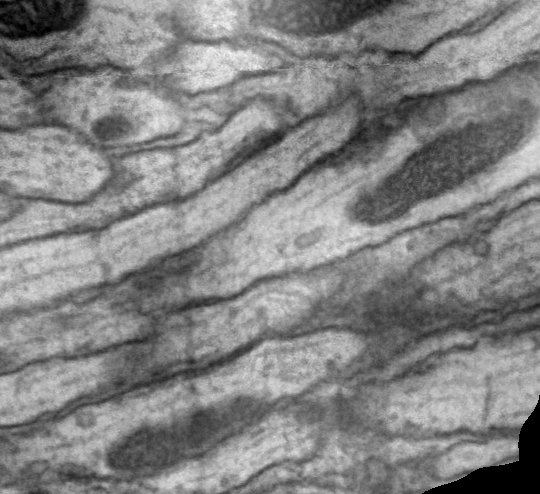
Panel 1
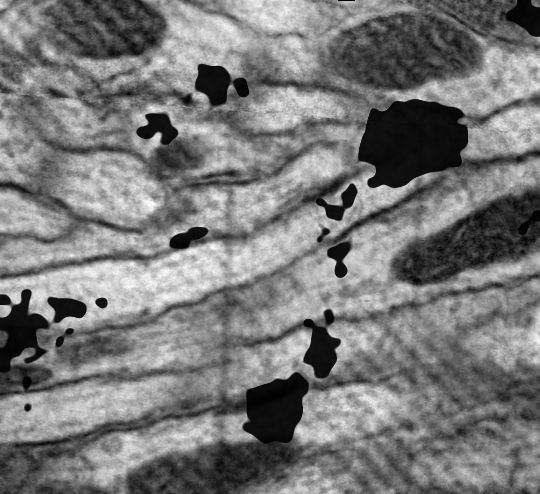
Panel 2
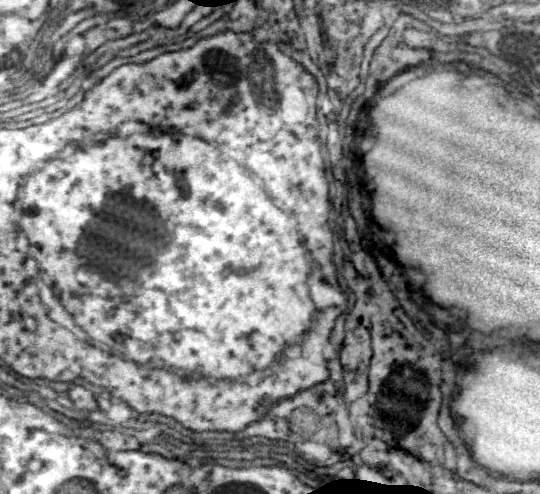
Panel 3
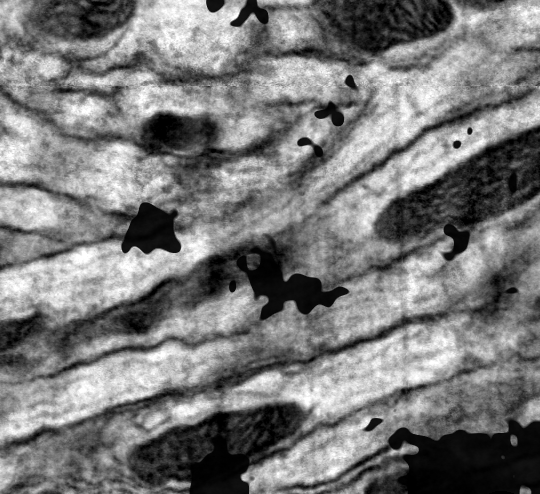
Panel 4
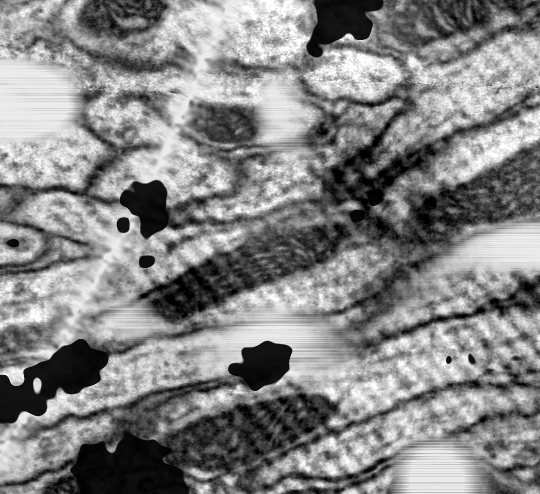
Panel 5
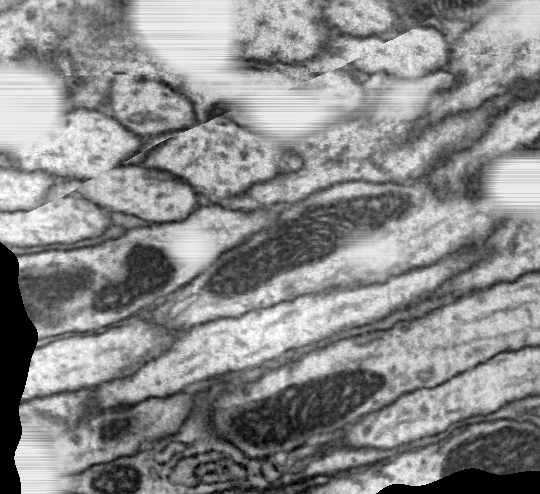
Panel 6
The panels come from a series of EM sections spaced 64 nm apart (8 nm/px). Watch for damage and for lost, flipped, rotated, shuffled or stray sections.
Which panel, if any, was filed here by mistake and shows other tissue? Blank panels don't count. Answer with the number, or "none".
3

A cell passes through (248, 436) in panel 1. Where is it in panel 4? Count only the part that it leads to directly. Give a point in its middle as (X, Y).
(327, 452)

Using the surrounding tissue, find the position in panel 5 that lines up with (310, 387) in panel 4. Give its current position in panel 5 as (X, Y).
(335, 382)

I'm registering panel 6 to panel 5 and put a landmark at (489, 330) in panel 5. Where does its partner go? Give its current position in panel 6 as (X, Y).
(532, 298)

